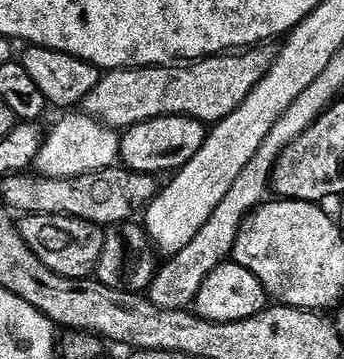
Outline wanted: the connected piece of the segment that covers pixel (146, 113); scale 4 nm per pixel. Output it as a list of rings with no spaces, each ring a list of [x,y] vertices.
[[[269,41],[236,53],[199,59],[192,65],[113,69],[106,74],[109,75],[106,79],[105,76],[98,78],[95,89],[91,89],[85,98],[83,111],[90,119],[109,129],[128,129],[160,115],[180,115],[216,125],[239,109],[251,89],[255,89],[255,85],[259,85],[261,78],[269,72],[278,54],[278,44]]]

